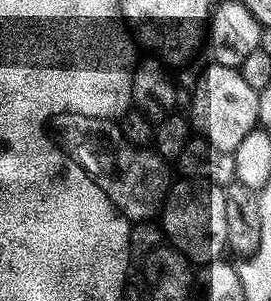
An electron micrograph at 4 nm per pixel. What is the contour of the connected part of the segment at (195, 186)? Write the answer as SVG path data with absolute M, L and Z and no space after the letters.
M179 179L167 194L162 209L160 222L170 238L169 243L175 247L186 260L193 265L209 265L217 261L227 249L227 220L225 219L224 200L226 193L221 187L195 179Z

